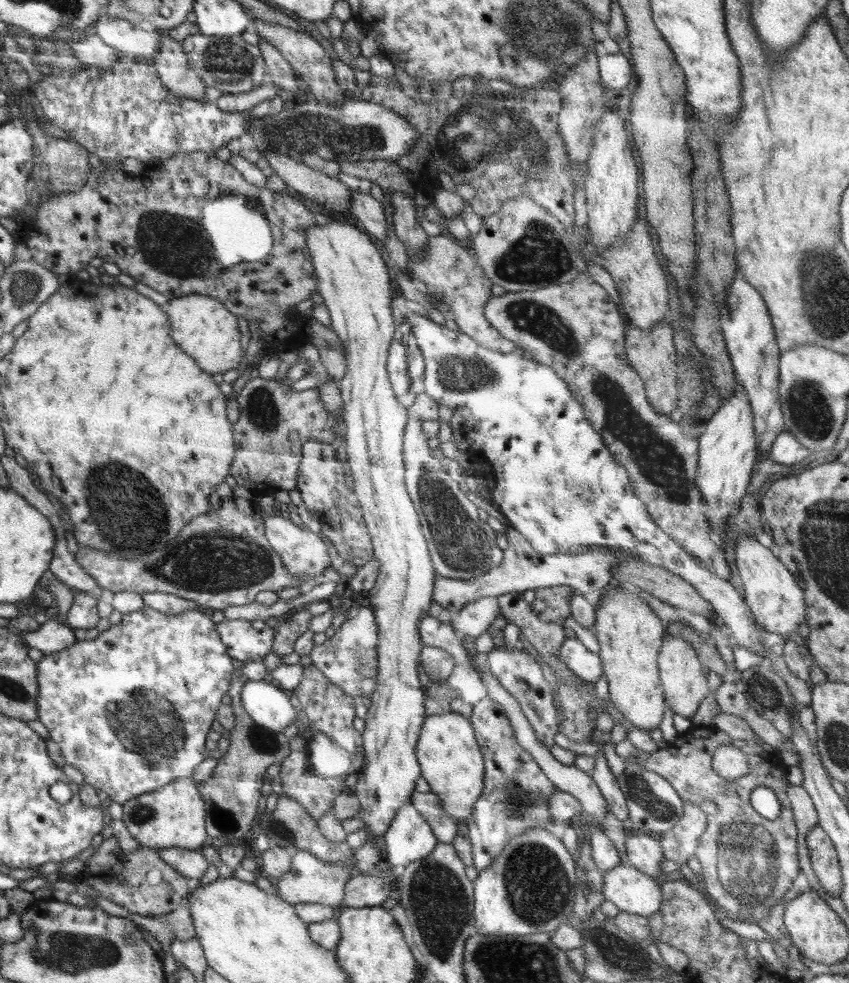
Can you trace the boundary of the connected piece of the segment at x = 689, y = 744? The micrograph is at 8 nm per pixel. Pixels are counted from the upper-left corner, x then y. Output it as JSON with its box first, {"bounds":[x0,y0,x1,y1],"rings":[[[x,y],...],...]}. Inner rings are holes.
{"bounds":[636,726,801,923],"rings":[[[692,726],[687,732],[671,733],[669,737],[670,746],[652,756],[638,749],[636,763],[664,777],[682,801],[695,804],[706,814],[707,825],[694,856],[702,866],[700,888],[718,906],[729,909],[730,917],[752,923],[764,917],[772,904],[788,892],[801,871],[795,816],[787,798],[791,784],[786,770],[790,766],[782,762],[779,751],[766,752],[753,740],[734,739],[712,726]],[[724,744],[736,746],[748,760],[749,772],[736,781],[720,777],[712,768],[714,752]],[[760,786],[770,788],[780,803],[780,814],[774,820],[760,816],[750,804],[752,790]]]}

